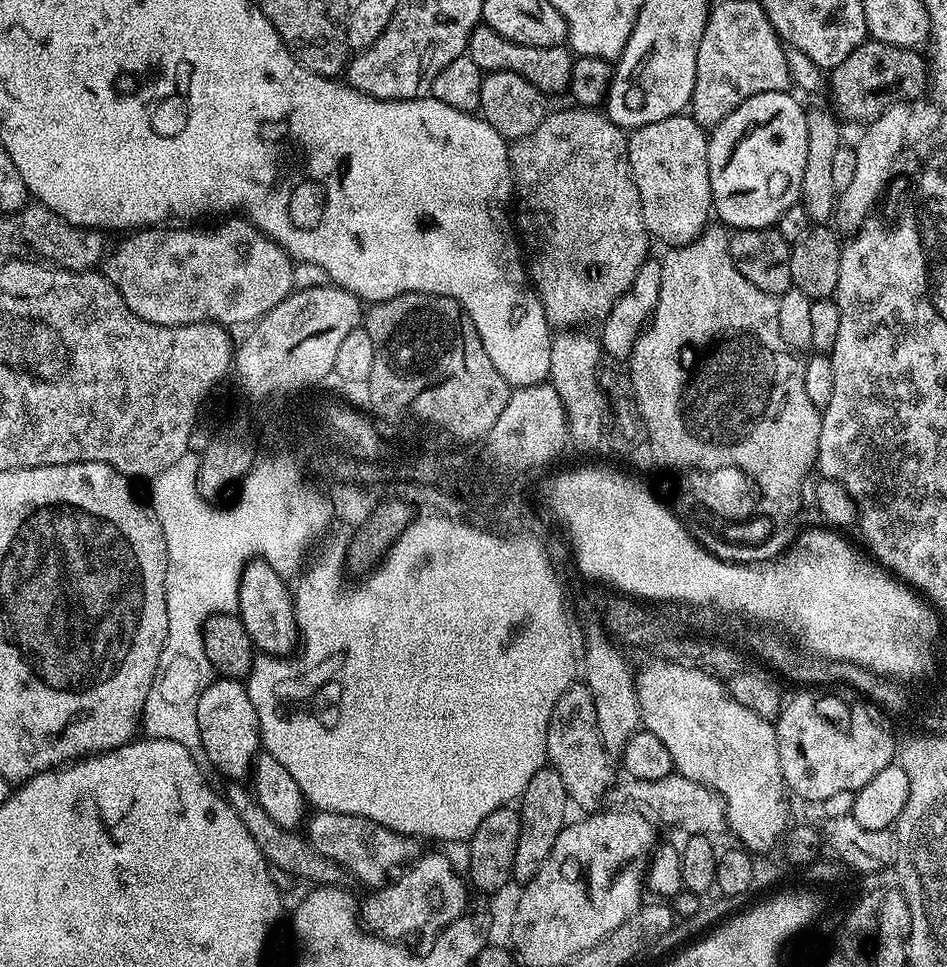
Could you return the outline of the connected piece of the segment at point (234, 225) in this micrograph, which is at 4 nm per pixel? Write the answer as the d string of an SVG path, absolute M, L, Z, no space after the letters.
M228 218L221 228L212 228L207 232L204 228L168 228L172 226L153 226L150 228L141 228L133 231L116 249L107 253L106 259L102 264L102 274L115 288L118 294L122 294L122 298L126 302L126 306L130 306L130 310L134 310L134 314L138 314L138 318L142 318L146 322L154 322L162 326L182 326L183 324L223 324L225 326L233 326L232 324L248 324L259 321L270 310L274 310L274 306L278 306L278 302L282 302L287 296L292 295L294 289L292 286L292 266L293 259L284 249L278 247L276 243L264 233L260 232L248 223L244 218Z

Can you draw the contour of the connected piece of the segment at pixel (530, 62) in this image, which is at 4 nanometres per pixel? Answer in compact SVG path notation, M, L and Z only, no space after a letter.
M483 22L476 25L470 34L466 54L480 68L480 71L489 72L513 72L526 78L530 86L538 86L545 97L553 98L561 92L567 93L570 86L570 72L572 70L573 53L564 44L554 46L526 46L514 42L510 38L502 38L490 25Z

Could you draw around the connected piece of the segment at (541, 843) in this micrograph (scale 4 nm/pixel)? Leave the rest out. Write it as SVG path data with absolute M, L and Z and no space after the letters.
M551 766L539 768L530 778L524 793L518 801L520 814L520 833L518 834L518 850L514 850L514 866L512 880L523 886L542 870L542 862L550 858L550 850L554 850L554 842L558 842L558 834L564 829L570 801L566 794L566 786L562 786L562 778L558 778L558 770Z

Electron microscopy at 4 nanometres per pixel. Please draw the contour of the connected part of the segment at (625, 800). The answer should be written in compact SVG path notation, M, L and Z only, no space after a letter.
M673 772L658 782L645 782L635 779L628 773L617 777L604 796L603 807L607 811L627 811L638 813L640 817L653 826L674 826L686 836L716 837L726 830L726 809L724 800L708 787L688 779L680 773Z

